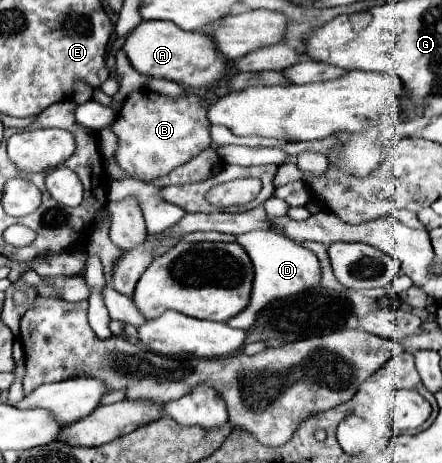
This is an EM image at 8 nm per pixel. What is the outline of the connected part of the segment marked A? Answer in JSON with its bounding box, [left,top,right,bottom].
[124,21,228,89]

